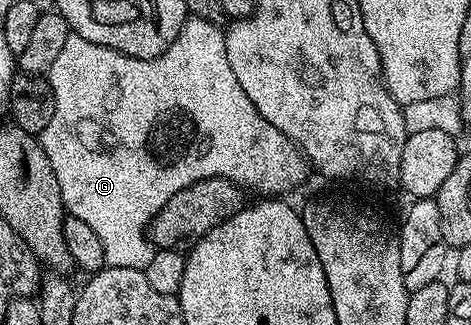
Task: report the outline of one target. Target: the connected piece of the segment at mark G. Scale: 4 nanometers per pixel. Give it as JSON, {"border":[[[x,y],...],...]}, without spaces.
{"border":[[[191,16],[169,50],[152,60],[138,60],[71,34],[53,62],[49,73],[53,92],[95,92],[95,104],[75,104],[75,114],[97,114],[127,146],[139,144],[139,156],[123,156],[123,152],[119,152],[119,156],[49,158],[49,166],[53,166],[53,174],[57,174],[57,186],[61,186],[64,209],[93,226],[97,238],[101,238],[101,250],[105,250],[108,268],[142,270],[147,267],[153,251],[149,239],[151,219],[177,190],[185,190],[185,186],[193,186],[193,182],[225,178],[248,193],[260,192],[258,195],[263,198],[279,198],[284,195],[282,192],[297,187],[309,173],[307,157],[298,146],[281,134],[277,126],[267,122],[257,106],[249,102],[245,90],[241,90],[241,82],[233,75],[225,54],[223,33],[220,25]]]}

